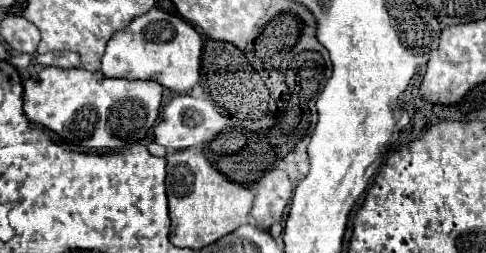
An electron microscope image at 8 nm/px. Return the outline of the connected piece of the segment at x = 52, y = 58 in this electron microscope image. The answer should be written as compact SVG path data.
M46 53L36 55L36 61L44 67L62 67L62 69L80 67L80 57L76 57L76 53Z

